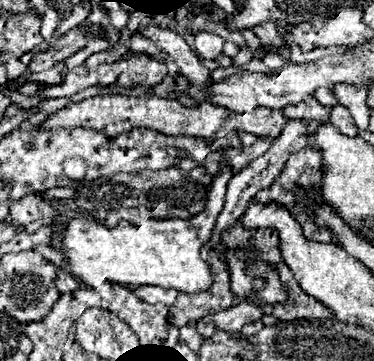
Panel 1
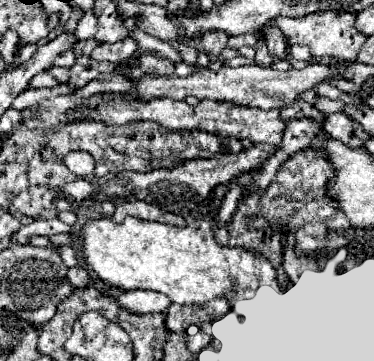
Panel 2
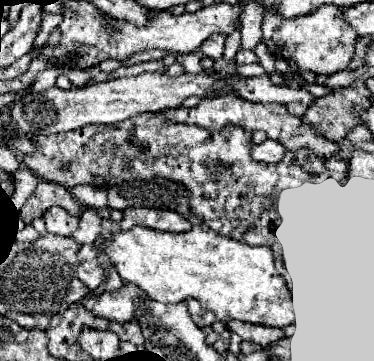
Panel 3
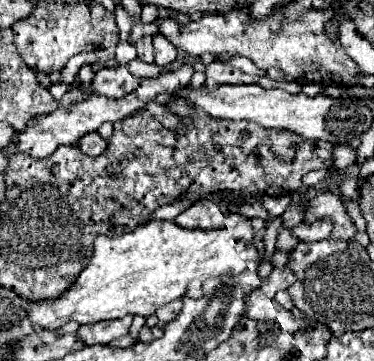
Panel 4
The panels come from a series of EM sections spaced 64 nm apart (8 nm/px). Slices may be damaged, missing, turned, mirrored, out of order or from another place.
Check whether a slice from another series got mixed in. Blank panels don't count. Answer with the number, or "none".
none

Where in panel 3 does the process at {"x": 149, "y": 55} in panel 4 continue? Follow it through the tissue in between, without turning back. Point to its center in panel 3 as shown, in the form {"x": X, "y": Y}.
{"x": 233, "y": 43}

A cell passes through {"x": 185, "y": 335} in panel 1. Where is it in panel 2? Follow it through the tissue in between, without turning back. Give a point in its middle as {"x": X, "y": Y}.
{"x": 196, "y": 340}

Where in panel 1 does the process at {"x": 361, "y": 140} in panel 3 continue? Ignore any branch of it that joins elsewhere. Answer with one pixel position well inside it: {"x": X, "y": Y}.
{"x": 341, "y": 119}

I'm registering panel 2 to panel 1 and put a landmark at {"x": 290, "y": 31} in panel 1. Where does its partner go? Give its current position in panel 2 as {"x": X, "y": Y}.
{"x": 294, "y": 26}

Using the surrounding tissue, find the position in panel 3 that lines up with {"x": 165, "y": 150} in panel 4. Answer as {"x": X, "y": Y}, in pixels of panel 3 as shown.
{"x": 203, "y": 157}

